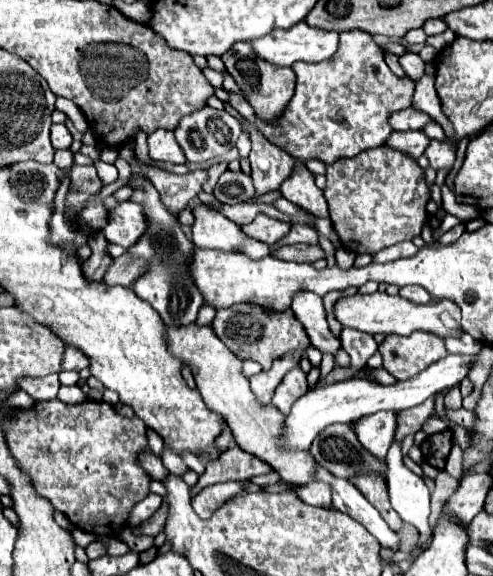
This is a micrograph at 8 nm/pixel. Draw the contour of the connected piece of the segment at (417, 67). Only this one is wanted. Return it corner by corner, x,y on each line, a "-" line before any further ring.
406,52
406,54
402,54
398,60
400,60
400,66
404,68
404,72
406,72
412,80
418,80
418,78
424,74
426,62
424,62
416,52

